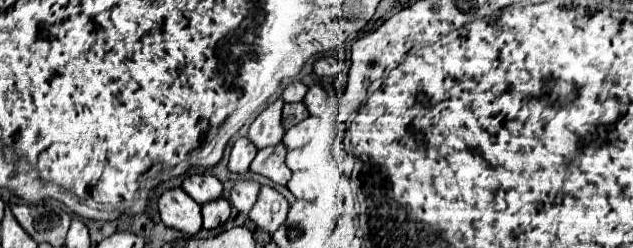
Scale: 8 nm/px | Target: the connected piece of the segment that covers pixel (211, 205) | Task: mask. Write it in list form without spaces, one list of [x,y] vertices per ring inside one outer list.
[[[217,198],[203,204],[203,228],[217,228],[231,214],[231,204],[225,198]]]

